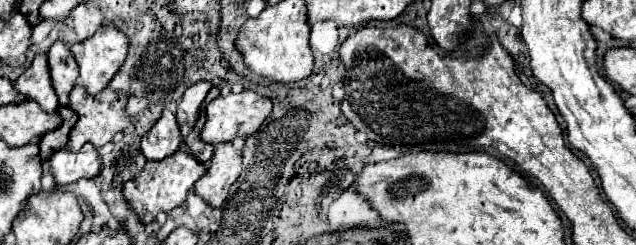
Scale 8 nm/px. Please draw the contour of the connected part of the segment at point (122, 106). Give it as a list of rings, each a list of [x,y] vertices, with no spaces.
[[[76,86],[70,92],[70,106],[78,114],[78,122],[72,128],[72,132],[70,132],[68,150],[76,150],[78,152],[86,142],[92,142],[96,148],[112,142],[112,138],[118,132],[124,132],[132,124],[132,116],[126,112],[126,102],[128,102],[128,94],[116,92],[112,88],[106,88],[106,90],[102,90],[102,92],[92,96],[82,86]]]

